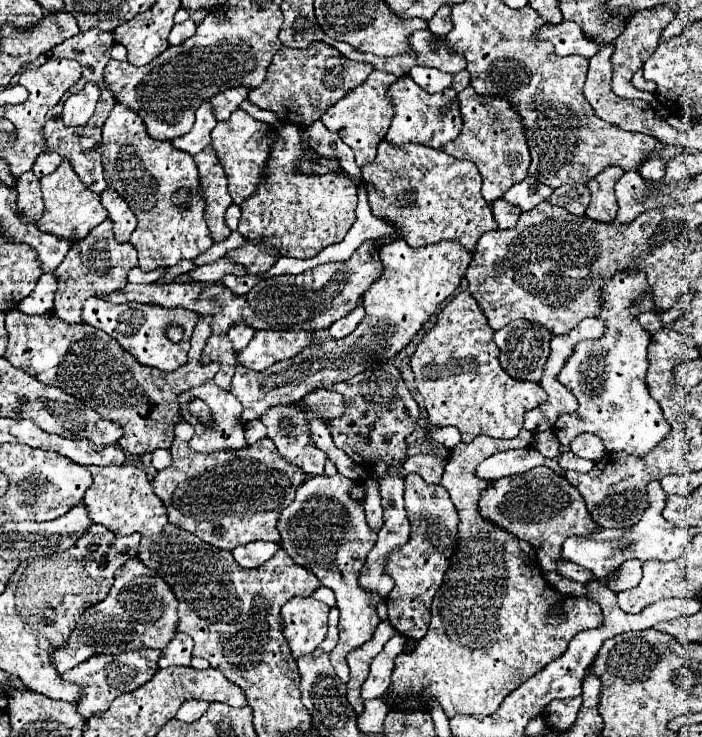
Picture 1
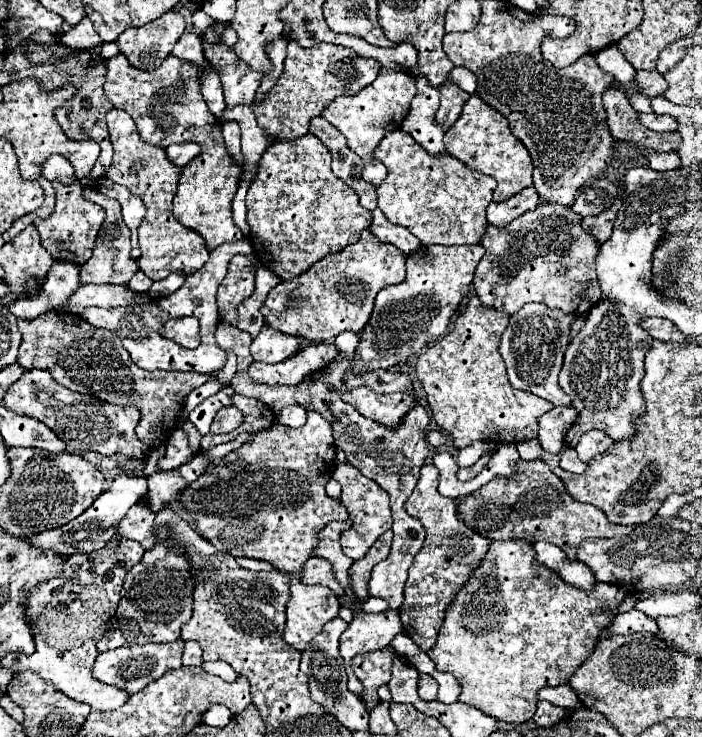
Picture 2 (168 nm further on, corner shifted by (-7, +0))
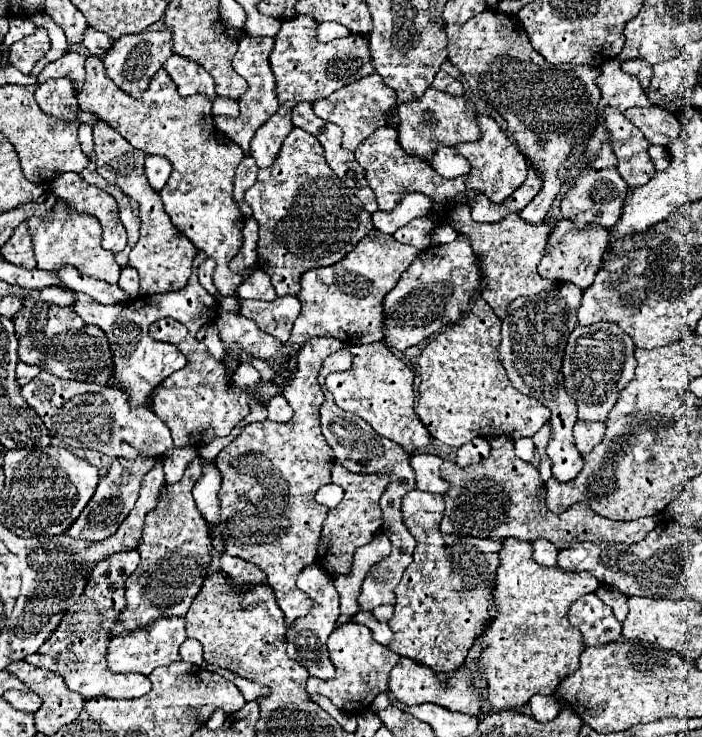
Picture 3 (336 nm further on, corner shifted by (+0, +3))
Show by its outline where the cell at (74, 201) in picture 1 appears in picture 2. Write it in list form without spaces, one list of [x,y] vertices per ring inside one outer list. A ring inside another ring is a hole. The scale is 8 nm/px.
[[[79,180],[71,186],[65,186],[61,182],[53,182],[53,188],[55,188],[55,194],[57,194],[57,204],[55,204],[55,210],[51,216],[47,218],[35,218],[33,226],[37,228],[39,236],[41,236],[41,242],[43,242],[43,248],[55,258],[55,260],[63,260],[63,262],[75,262],[75,264],[85,264],[87,258],[91,258],[93,254],[93,246],[95,246],[95,238],[99,234],[99,228],[105,220],[105,214],[103,214],[103,208],[93,204],[93,202],[87,202],[81,194],[83,186],[79,184]]]

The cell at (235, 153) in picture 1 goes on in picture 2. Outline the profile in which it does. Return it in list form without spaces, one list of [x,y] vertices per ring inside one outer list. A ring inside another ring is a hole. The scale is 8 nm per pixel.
[[[223,122],[223,138],[229,154],[243,166],[243,154],[241,154],[241,130],[235,122]]]

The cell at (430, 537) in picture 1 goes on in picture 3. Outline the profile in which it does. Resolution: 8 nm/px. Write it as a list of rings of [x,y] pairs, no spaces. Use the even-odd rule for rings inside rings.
[[[412,489],[402,499],[402,515],[418,545],[412,565],[404,571],[396,587],[394,617],[388,621],[394,631],[390,649],[434,671],[456,671],[488,619],[494,615],[490,605],[502,541],[444,535],[440,531],[444,515],[442,495]]]

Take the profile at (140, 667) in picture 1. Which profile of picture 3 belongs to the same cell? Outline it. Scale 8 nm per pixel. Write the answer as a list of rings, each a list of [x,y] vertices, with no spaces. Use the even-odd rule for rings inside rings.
[[[168,617],[168,619],[158,619],[156,623],[134,631],[130,635],[118,635],[110,639],[106,661],[108,669],[112,673],[142,673],[150,675],[156,667],[160,665],[170,665],[180,659],[178,647],[184,643],[186,631],[184,631],[184,619],[182,617]]]

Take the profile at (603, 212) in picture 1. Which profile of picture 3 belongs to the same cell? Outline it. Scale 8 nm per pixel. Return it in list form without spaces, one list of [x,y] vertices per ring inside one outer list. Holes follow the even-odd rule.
[[[560,219],[554,233],[548,239],[546,253],[538,265],[538,273],[548,279],[562,279],[578,285],[580,289],[586,289],[592,285],[596,271],[600,269],[600,257],[604,253],[604,247],[608,245],[608,231],[602,227],[576,227],[568,219]]]

